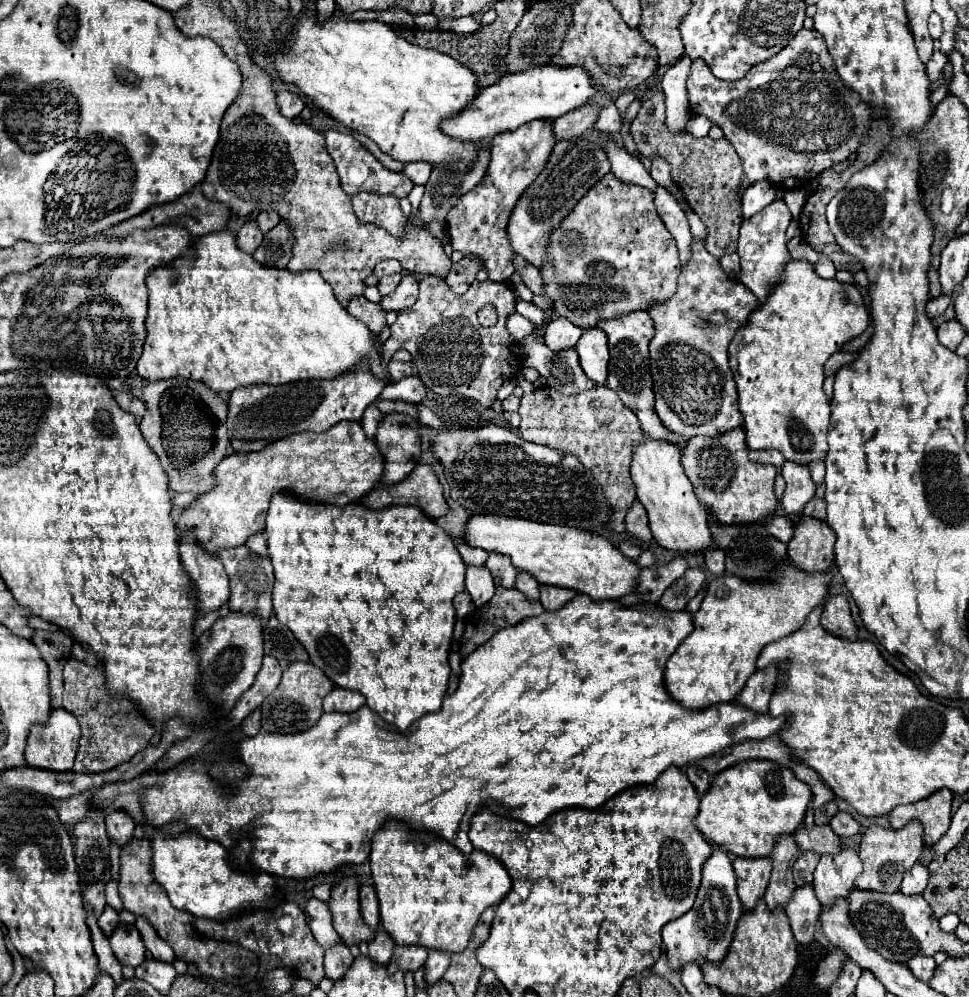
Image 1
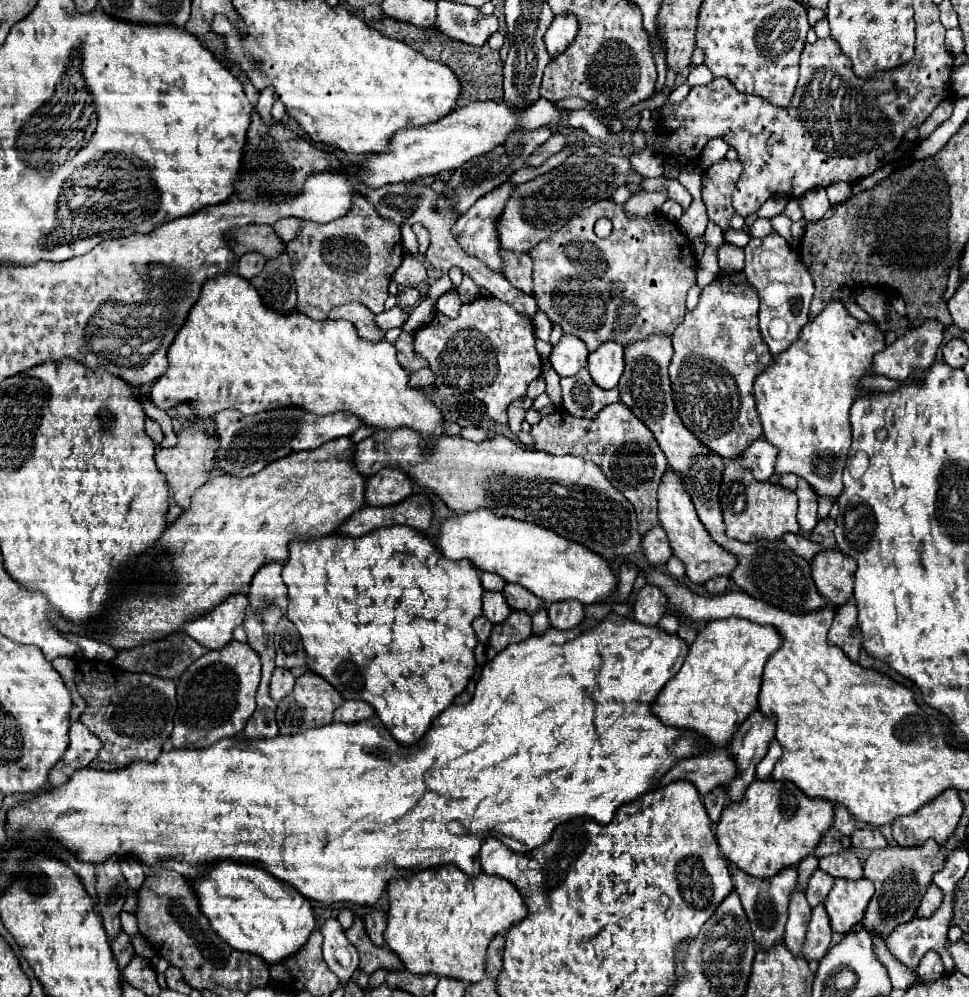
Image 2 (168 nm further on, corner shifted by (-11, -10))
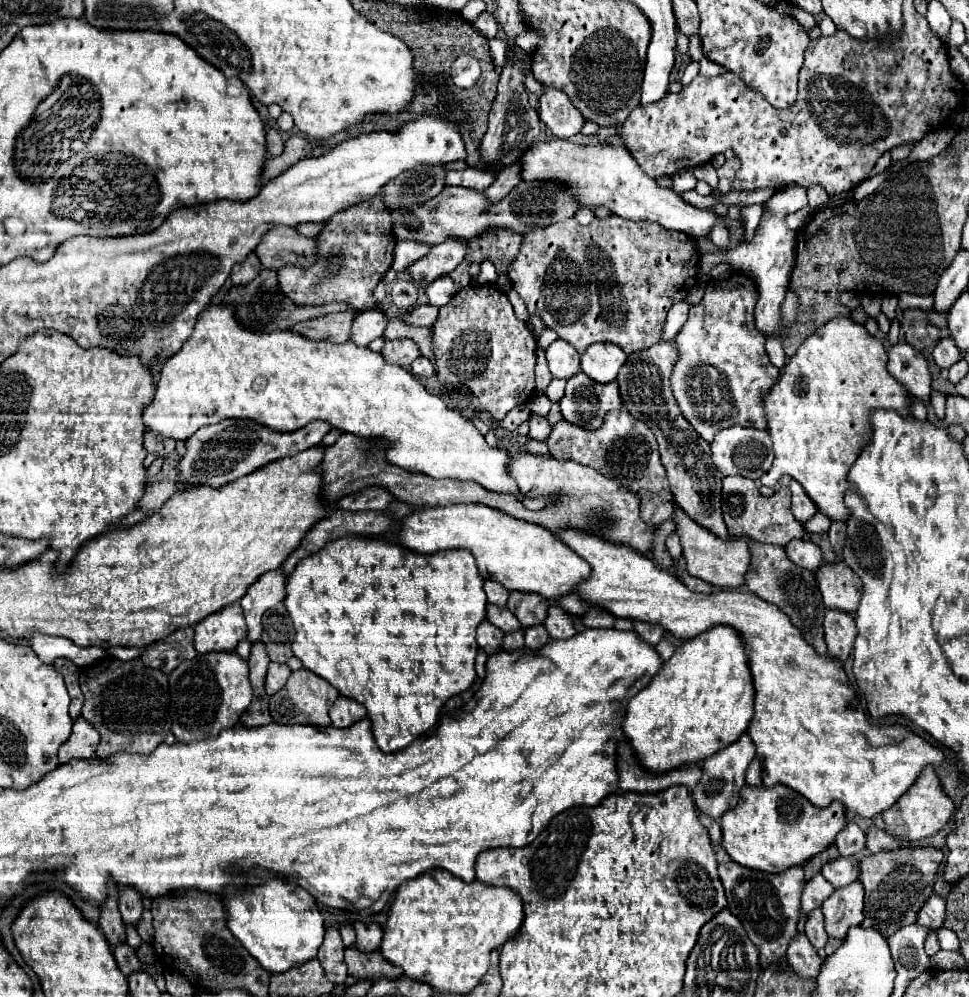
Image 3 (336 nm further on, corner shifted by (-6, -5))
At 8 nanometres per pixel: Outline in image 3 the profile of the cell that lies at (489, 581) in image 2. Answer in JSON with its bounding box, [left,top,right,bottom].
[484,578,508,606]

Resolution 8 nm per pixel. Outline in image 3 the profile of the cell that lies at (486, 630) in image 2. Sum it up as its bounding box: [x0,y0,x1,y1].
[476,620,504,654]

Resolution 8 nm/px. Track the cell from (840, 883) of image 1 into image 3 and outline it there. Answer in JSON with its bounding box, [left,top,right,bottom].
[822,880,864,938]

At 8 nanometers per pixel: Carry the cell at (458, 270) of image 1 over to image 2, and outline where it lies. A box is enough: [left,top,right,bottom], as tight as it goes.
[437,291,463,319]

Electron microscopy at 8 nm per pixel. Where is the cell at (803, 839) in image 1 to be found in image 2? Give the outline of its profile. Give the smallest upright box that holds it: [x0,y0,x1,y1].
[819,849,863,879]

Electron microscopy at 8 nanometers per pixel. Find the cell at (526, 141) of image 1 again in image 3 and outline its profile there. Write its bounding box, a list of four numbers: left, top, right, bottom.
[410,238,468,284]

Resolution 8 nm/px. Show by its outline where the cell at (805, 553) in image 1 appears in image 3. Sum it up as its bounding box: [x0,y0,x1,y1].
[816,562,862,614]

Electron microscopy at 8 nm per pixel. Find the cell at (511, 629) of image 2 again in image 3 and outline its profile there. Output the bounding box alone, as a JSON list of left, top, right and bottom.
[502,630,524,650]

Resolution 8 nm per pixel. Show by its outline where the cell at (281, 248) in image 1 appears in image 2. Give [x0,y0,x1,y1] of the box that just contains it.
[251,253,297,315]

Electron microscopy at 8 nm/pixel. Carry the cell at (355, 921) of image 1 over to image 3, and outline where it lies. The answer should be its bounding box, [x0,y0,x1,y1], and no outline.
[344,946,404,980]

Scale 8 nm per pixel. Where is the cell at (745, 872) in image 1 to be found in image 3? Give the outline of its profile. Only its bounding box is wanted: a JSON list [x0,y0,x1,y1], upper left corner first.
[718,862,806,966]

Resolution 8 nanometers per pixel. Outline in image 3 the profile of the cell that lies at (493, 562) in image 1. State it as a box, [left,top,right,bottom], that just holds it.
[506,590,548,628]

